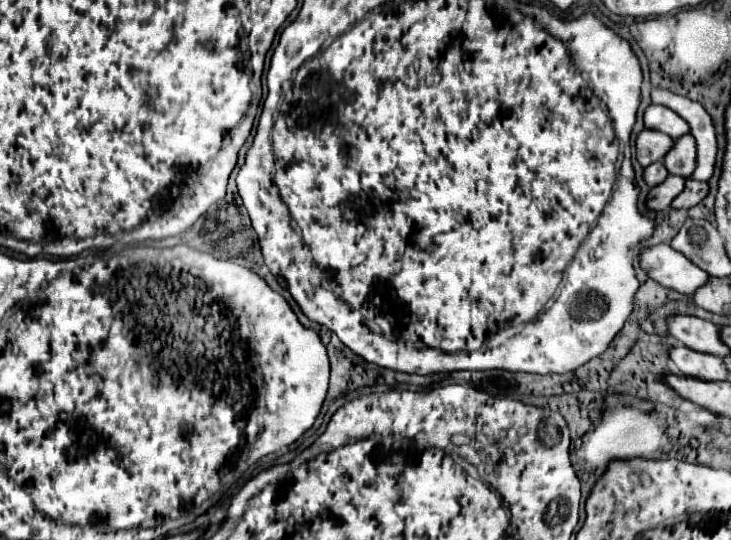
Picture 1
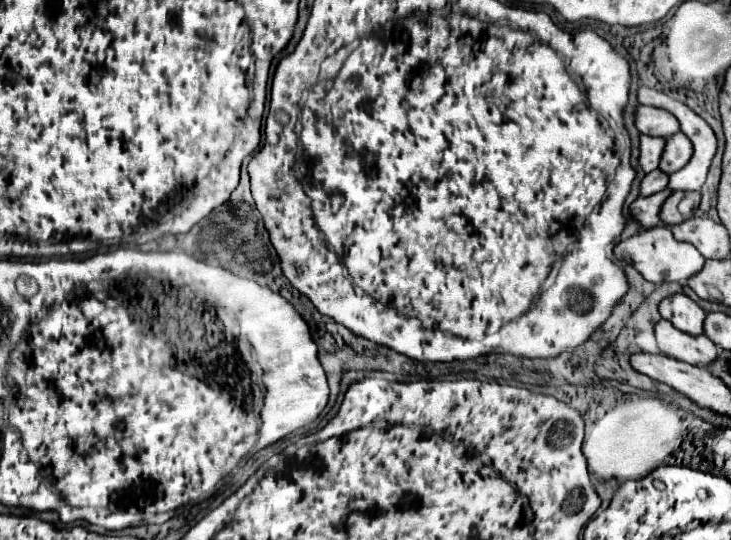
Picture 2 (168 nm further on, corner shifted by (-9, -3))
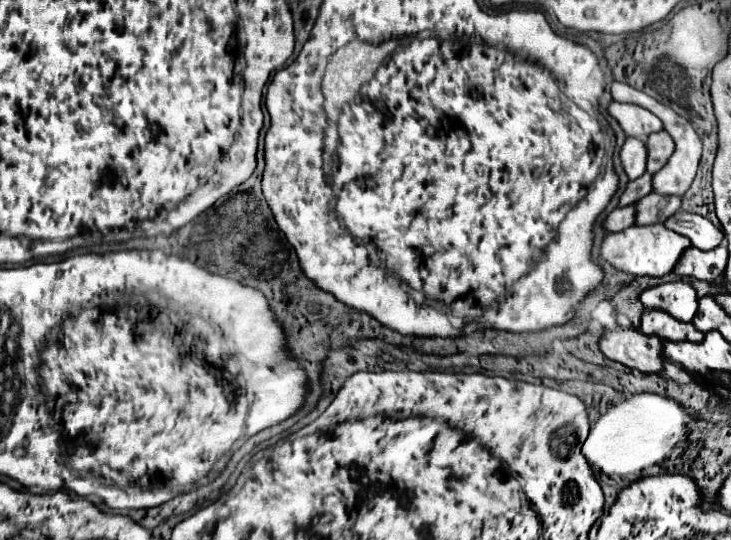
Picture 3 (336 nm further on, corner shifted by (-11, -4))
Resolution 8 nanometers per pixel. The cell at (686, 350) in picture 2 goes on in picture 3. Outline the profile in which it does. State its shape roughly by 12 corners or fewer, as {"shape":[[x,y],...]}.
{"shape":[[661,309],[643,311],[641,331],[699,343],[703,333]]}

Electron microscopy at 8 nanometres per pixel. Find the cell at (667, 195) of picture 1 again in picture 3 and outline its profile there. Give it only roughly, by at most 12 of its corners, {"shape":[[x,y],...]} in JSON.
{"shape":[[635,207],[611,211],[605,231],[623,231],[635,223]]}

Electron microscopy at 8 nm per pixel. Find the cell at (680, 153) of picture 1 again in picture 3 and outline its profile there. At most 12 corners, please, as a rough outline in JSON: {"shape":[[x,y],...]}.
{"shape":[[665,131],[647,137],[647,173],[655,173],[671,157]]}

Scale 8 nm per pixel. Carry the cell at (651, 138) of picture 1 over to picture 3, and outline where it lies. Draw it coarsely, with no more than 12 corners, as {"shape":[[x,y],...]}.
{"shape":[[625,139],[619,159],[631,181],[645,173],[643,141]]}

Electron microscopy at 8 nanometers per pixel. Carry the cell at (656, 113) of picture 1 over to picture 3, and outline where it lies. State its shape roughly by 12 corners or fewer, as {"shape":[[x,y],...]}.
{"shape":[[609,103],[607,113],[629,137],[663,129],[643,107]]}

